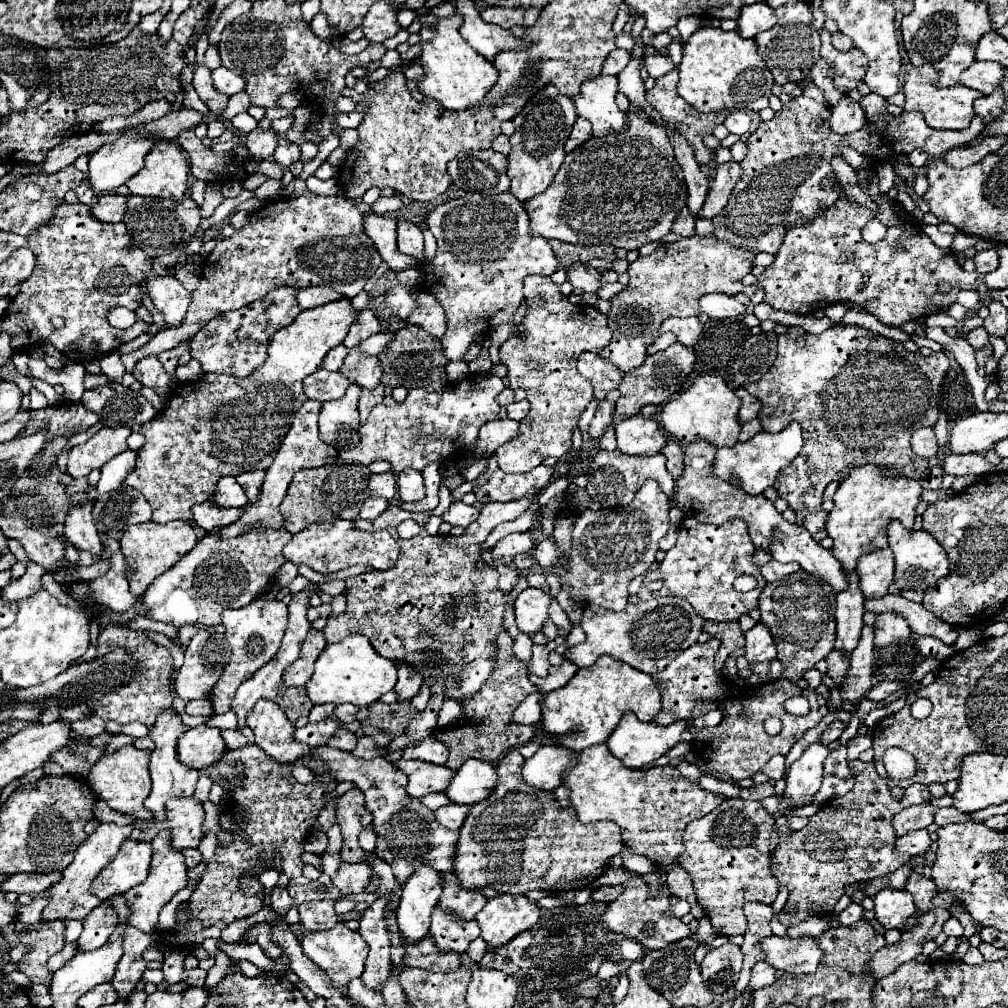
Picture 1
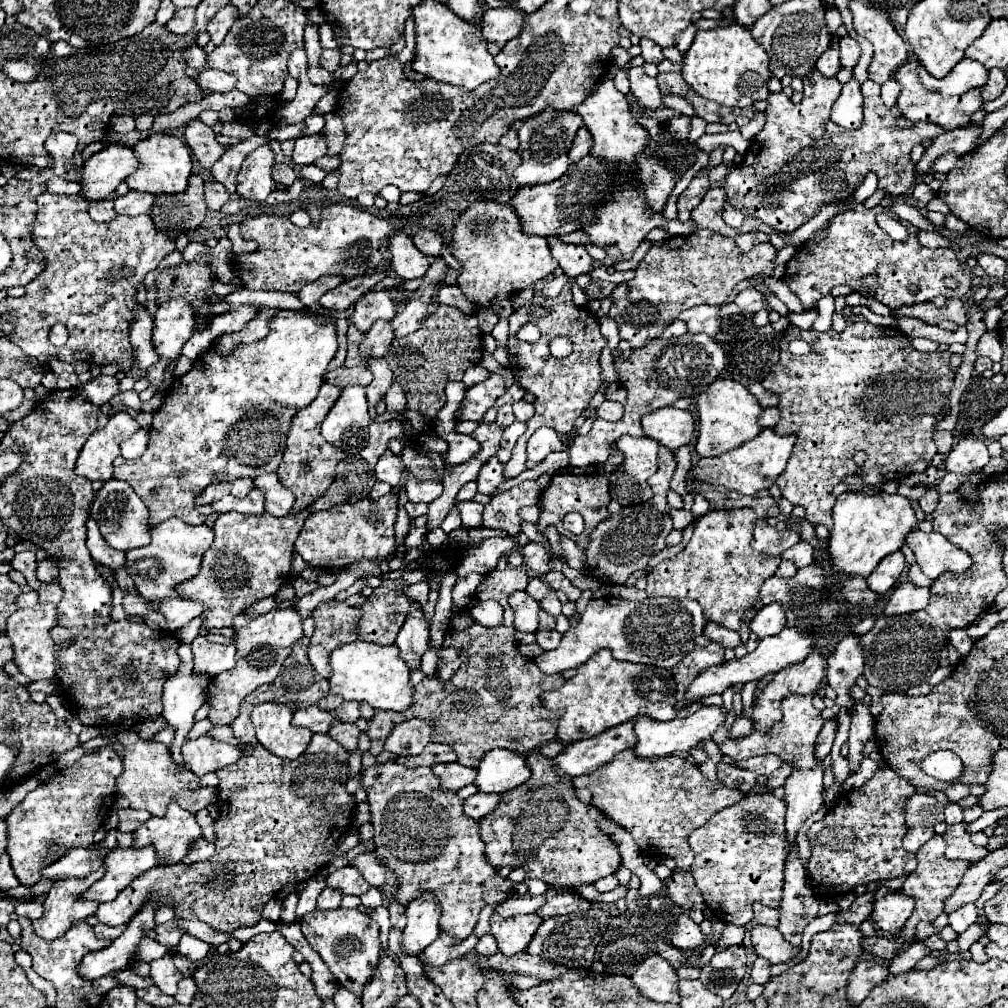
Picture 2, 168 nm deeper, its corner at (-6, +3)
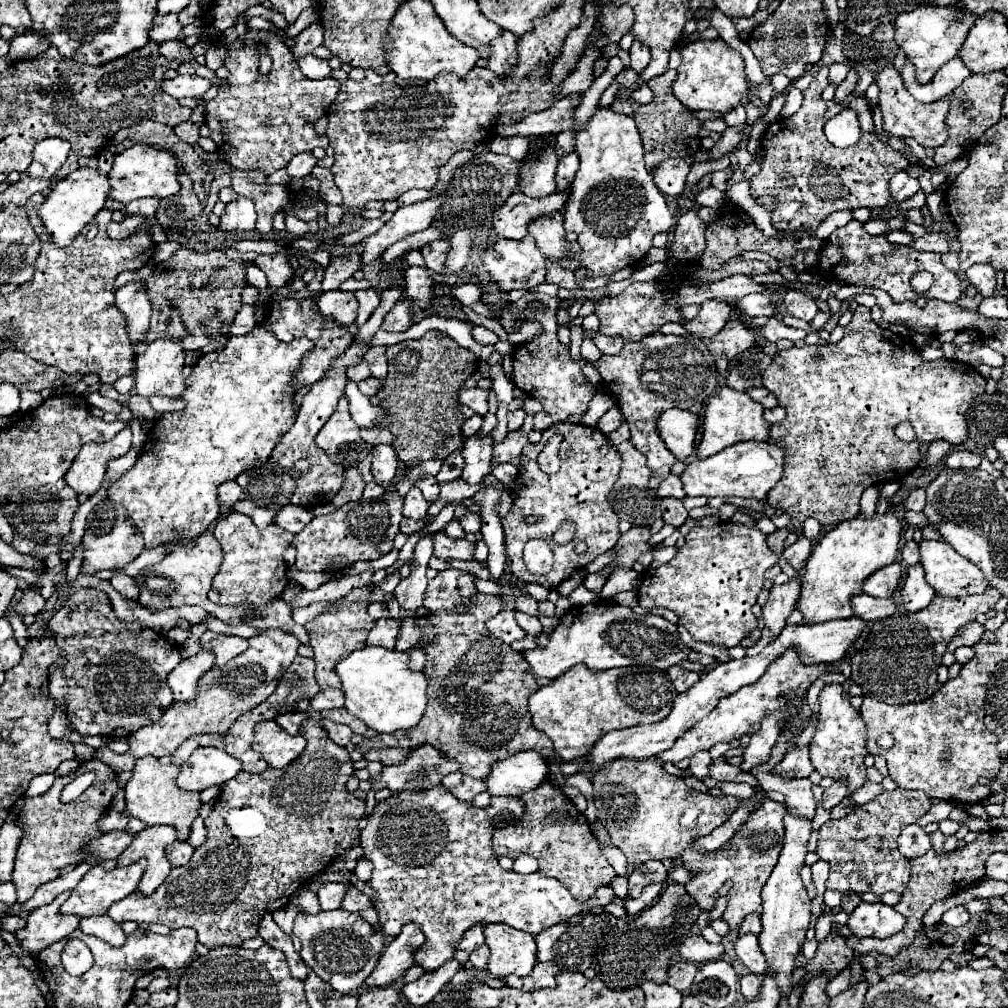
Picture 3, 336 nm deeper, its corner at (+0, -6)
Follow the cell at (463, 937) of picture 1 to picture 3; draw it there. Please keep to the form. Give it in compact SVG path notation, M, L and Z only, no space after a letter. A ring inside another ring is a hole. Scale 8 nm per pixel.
M450 959L448 963L444 963L442 967L438 967L436 971L426 971L420 979L412 981L412 983L406 983L402 987L402 997L414 1005L414 1007L422 1007L426 1003L430 1003L434 999L434 995L446 985L450 983L450 979L458 973L460 965L458 961Z

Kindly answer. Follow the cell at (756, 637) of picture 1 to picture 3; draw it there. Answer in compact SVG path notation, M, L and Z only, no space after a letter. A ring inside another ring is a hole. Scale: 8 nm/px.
M792 577L786 585L772 585L770 597L762 607L764 625L772 629L776 635L786 627L788 615L794 611L796 601L800 597L800 577Z

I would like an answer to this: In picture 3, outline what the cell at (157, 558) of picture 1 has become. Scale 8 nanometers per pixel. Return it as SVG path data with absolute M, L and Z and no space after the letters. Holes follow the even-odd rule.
M210 531L202 533L196 539L194 547L184 547L184 545L178 545L176 541L172 541L170 553L160 563L148 567L146 573L136 577L138 587L140 587L140 605L144 605L152 611L162 611L162 609L170 609L170 607L184 607L184 605L200 605L209 613L218 607L238 607L238 605L216 605L208 599L210 583L212 583L212 577L218 573L220 563L222 563L222 547Z

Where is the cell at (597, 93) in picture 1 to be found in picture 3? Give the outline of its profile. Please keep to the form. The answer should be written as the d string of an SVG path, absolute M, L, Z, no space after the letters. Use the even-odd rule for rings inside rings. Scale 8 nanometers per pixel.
M596 109L594 117L588 121L588 127L576 133L576 153L580 157L580 169L570 189L564 227L578 235L582 267L588 269L590 277L600 277L640 263L652 247L652 237L660 231L670 233L674 217L664 201L664 195L654 185L652 175L648 175L644 167L644 149L636 123L624 113L614 113L612 109Z

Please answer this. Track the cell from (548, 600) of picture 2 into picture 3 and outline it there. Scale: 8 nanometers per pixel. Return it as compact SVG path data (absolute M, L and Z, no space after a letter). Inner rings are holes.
M526 583L524 587L526 587L526 591L528 591L536 601L544 601L544 599L548 599L548 591L550 591L550 589L542 587L540 583Z

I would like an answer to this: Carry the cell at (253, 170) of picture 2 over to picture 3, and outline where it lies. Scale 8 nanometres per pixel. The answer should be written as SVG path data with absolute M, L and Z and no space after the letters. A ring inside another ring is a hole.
M238 197L236 201L228 203L224 213L220 215L218 229L222 231L252 231L256 223L256 209L254 201L246 197Z

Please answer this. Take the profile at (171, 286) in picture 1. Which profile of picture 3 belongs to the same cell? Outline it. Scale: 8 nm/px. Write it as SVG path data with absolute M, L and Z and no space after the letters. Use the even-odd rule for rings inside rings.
M158 339L148 345L146 353L136 357L134 381L136 393L152 395L182 395L186 379L182 375L184 349L176 339Z

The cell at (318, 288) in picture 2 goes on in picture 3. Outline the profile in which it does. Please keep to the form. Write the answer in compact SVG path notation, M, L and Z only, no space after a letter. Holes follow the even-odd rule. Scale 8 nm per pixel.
M352 251L352 255L342 255L340 259L330 259L330 265L326 267L326 275L322 281L322 291L338 289L338 285L346 279L350 279L360 269L360 255Z

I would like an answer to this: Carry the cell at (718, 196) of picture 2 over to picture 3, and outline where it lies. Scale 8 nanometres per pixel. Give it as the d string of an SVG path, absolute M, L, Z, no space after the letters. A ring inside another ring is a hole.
M690 209L680 215L674 227L674 243L670 245L672 255L680 261L698 259L706 247L704 231L706 225L696 217L696 209Z

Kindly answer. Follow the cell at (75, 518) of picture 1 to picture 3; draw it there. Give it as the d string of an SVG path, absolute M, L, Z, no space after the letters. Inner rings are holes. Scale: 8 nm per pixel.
M116 571L110 583L112 583L112 587L114 587L124 599L128 599L128 601L138 601L136 595L140 593L140 589L136 587L136 581L134 581L132 577L124 575L122 571Z

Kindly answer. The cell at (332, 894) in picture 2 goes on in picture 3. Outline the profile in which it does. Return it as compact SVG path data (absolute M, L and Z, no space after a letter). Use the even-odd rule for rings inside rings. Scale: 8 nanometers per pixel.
M324 883L318 889L318 897L320 897L322 909L326 909L326 911L338 909L340 907L340 901L344 899L344 895L346 895L346 891L350 887L352 887L350 883Z

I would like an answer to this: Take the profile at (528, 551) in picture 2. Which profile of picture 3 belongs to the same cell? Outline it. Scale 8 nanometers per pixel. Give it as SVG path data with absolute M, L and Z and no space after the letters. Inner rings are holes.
M554 423L546 431L542 431L540 443L528 443L522 449L520 455L520 473L514 479L514 485L510 489L512 495L512 509L506 517L502 517L502 529L504 529L504 543L506 543L506 565L520 581L536 581L548 589L556 589L564 579L568 579L574 571L584 569L588 563L592 563L598 555L612 549L620 537L618 531L618 517L612 511L608 503L608 493L612 485L618 479L622 457L618 449L608 441L608 437L596 427L576 425L576 423ZM554 433L564 433L564 441L560 443L560 471L554 475L546 475L540 471L536 457L548 443L548 439ZM538 515L540 519L536 523L526 523L524 517ZM562 521L574 521L576 523L576 535L568 545L554 545L552 533L562 525ZM530 539L544 539L550 543L554 551L554 567L546 575L534 575L526 569L522 559L522 549L526 541ZM584 541L586 551L576 553L576 545Z

